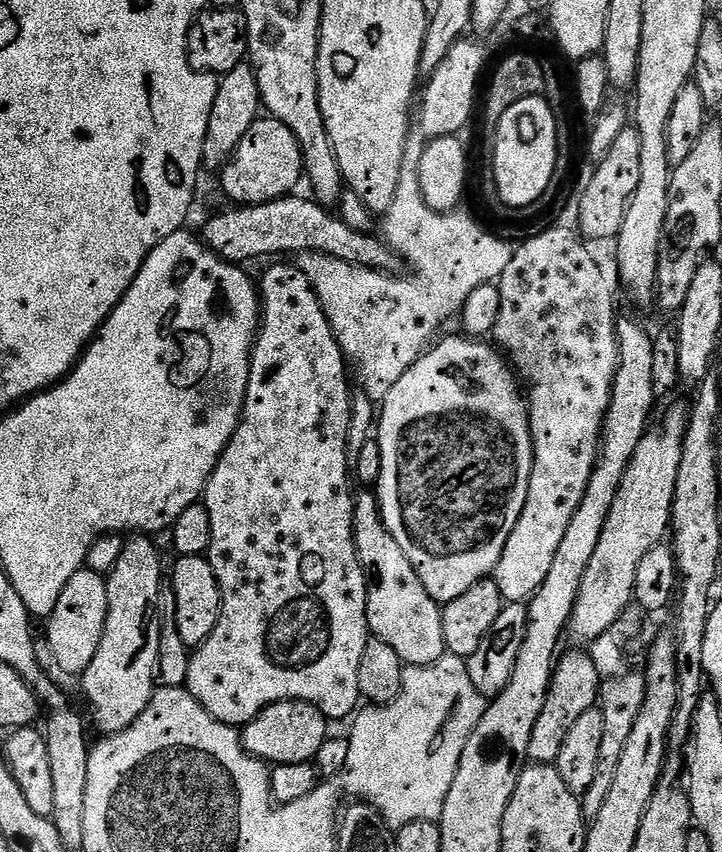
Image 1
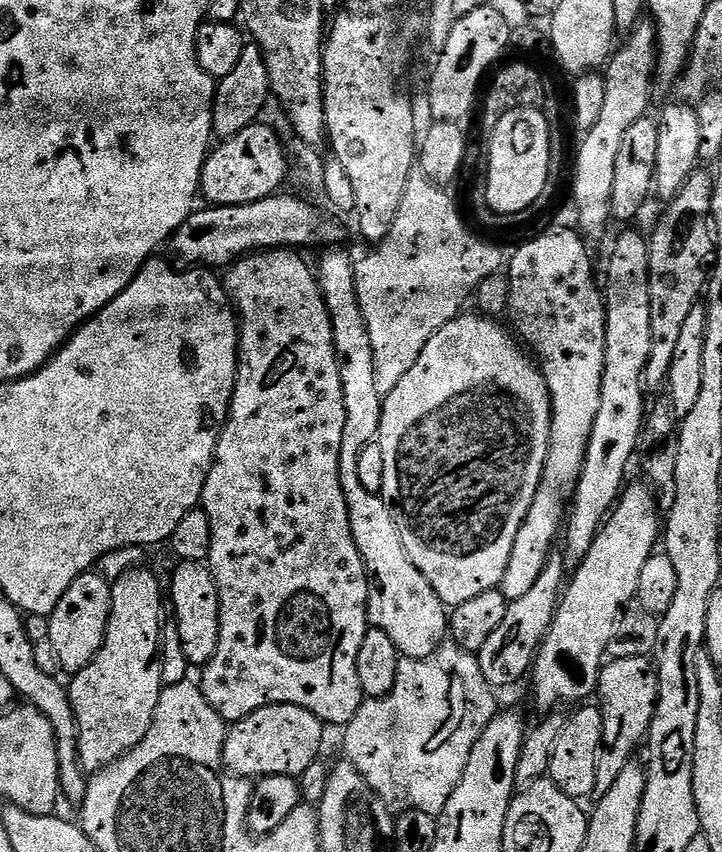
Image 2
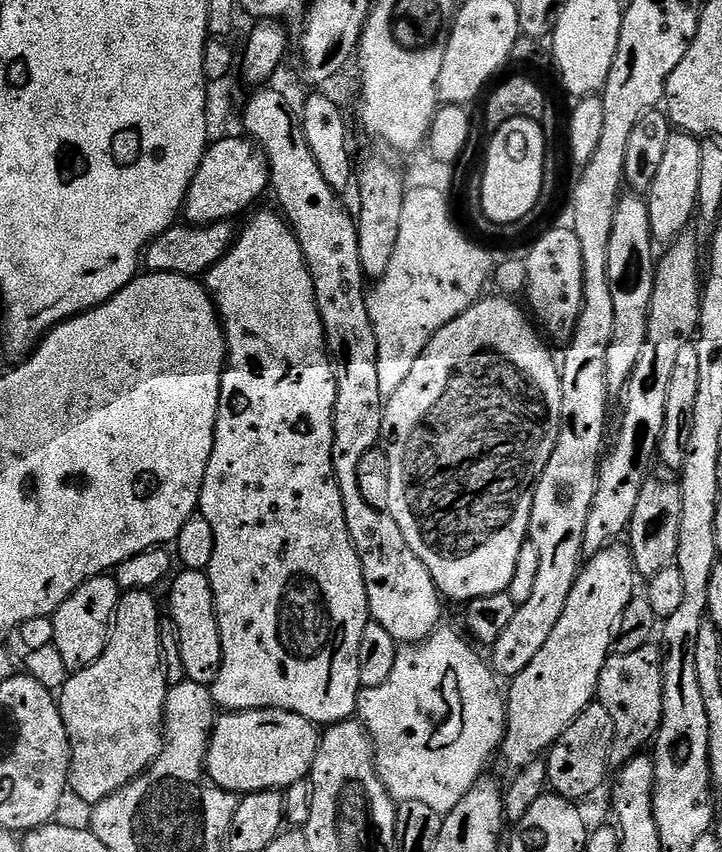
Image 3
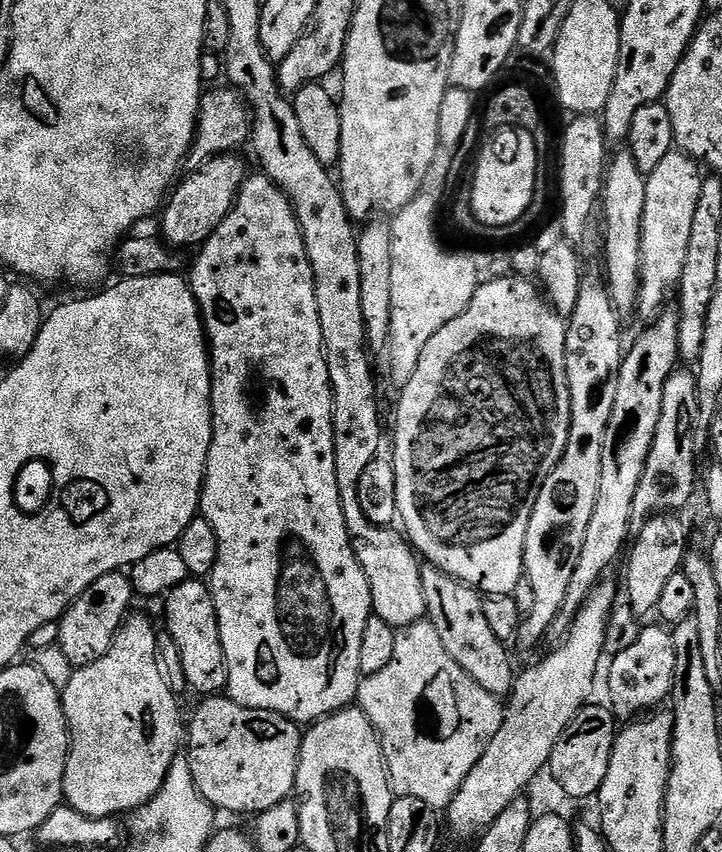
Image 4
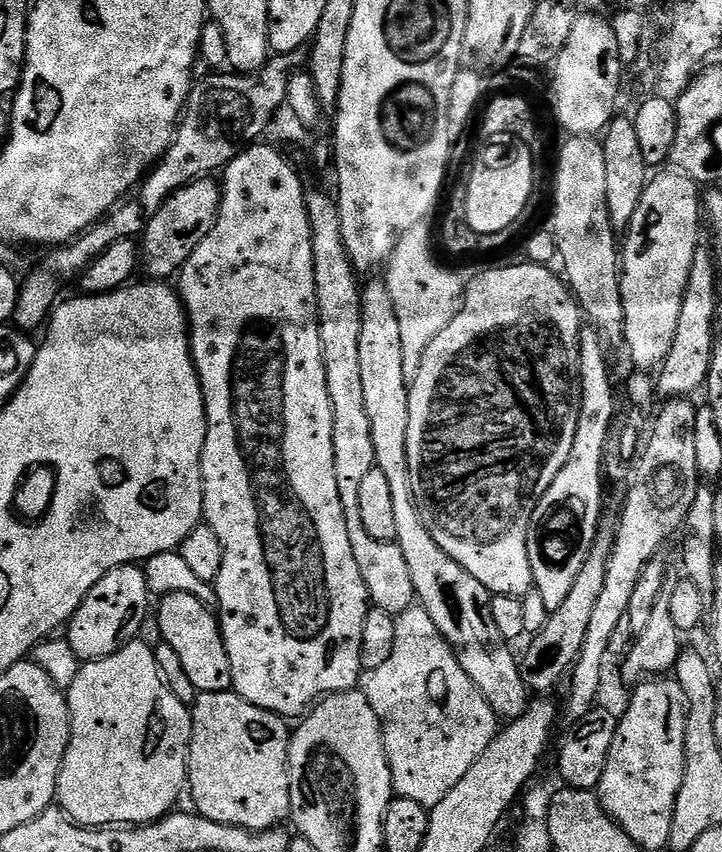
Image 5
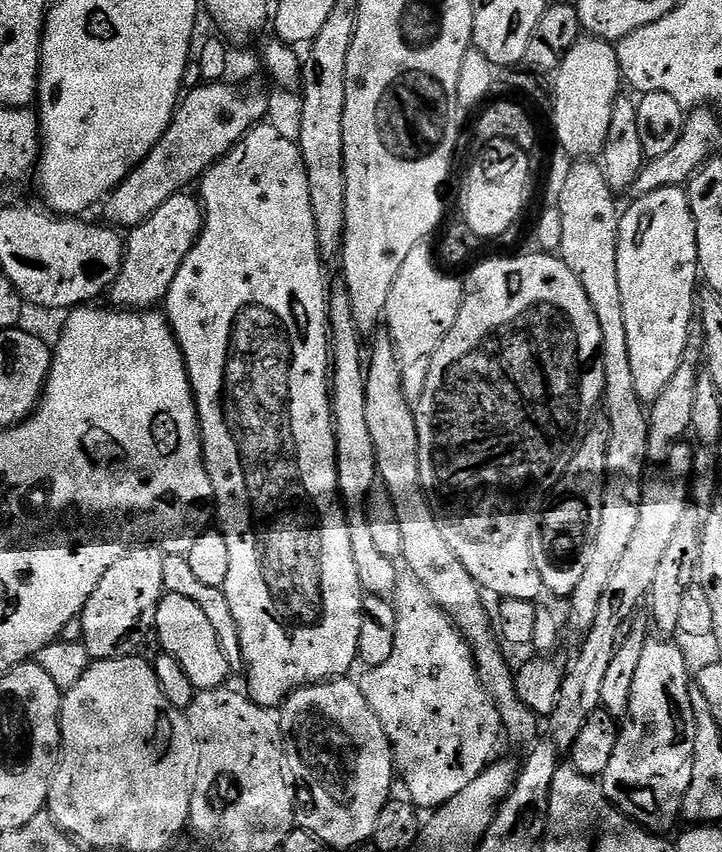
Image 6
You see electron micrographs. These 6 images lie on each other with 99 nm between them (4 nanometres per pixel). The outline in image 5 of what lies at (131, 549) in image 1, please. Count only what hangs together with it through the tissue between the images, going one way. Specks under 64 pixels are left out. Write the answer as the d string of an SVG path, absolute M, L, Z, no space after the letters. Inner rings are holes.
M143 639L131 640L129 644L123 644L117 652L110 654L101 660L89 660L81 663L78 678L74 678L74 686L66 689L68 698L68 716L72 720L72 737L68 743L68 749L62 762L62 770L58 778L56 794L59 807L64 813L82 824L86 828L104 828L107 824L152 824L155 820L161 820L177 807L180 795L185 795L188 782L188 755L190 754L190 738L192 737L192 713L189 705L183 704L170 690L170 686L164 681L164 676L158 666L155 647L150 643L143 644Z

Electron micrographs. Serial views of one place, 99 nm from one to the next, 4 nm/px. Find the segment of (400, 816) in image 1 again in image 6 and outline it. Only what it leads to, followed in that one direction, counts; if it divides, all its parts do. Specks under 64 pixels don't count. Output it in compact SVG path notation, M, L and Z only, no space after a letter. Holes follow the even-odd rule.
M401 579L394 603L398 618L394 651L382 666L367 669L358 683L366 702L370 702L370 710L378 714L378 722L382 722L382 730L386 730L392 747L392 762L399 779L400 776L404 779L407 799L417 809L435 810L450 802L465 786L470 786L470 782L492 763L497 755L496 743L502 740L500 715L476 673L471 644L448 615L428 599L426 590L411 579Z

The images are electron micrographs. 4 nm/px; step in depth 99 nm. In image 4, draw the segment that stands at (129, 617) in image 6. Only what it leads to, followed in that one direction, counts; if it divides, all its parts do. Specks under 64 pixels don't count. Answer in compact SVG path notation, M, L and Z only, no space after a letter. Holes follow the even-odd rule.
M123 571L111 572L98 578L98 582L90 586L90 590L82 593L64 611L58 621L58 647L66 654L66 658L70 658L73 669L84 668L90 662L98 662L98 658L102 658L106 650L110 650L117 630L130 615L128 607L131 606L132 600L134 601L134 593L131 579Z

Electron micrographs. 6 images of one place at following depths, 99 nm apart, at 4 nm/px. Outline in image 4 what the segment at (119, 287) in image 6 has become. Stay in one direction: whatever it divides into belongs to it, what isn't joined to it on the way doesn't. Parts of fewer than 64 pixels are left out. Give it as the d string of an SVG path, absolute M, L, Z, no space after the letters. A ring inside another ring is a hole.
M236 154L211 157L202 167L189 171L187 173L189 176L185 175L175 185L162 209L162 217L164 216L162 236L171 247L177 250L192 247L195 249L212 237L214 230L236 203L240 188L250 175L250 169L238 157Z

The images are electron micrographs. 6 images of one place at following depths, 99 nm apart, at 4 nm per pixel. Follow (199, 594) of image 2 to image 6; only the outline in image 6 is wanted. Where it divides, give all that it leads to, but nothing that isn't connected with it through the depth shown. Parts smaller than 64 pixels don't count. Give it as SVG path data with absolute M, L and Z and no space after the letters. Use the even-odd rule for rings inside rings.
M166 594L160 599L156 615L155 639L160 639L163 655L178 658L178 666L186 670L186 678L197 690L206 688L223 688L229 683L228 676L233 675L230 662L226 662L226 654L222 654L222 646L218 646L218 634L214 634L214 626L210 626L210 618L190 598L182 598L182 594Z

